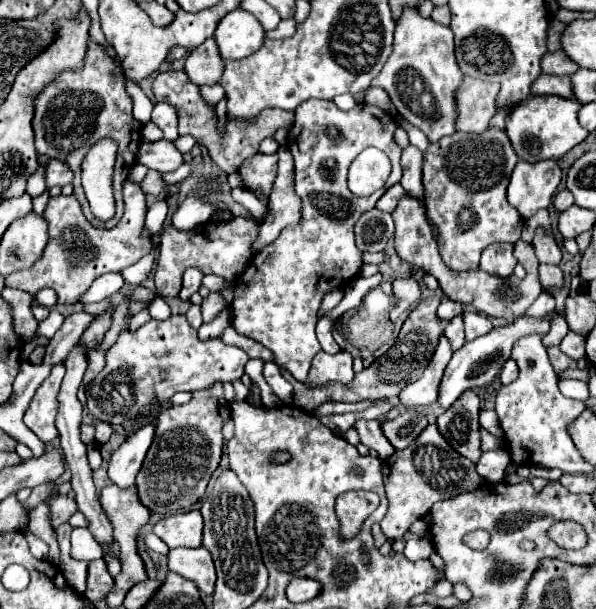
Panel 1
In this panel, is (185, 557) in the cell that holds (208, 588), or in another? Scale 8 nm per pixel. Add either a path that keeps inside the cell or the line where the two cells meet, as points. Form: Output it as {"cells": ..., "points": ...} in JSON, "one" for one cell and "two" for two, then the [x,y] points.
{"cells":"one","points":[[203,571]]}

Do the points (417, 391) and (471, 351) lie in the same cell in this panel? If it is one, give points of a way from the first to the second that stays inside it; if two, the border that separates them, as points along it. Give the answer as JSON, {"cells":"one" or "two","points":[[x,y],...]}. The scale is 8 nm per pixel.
{"cells":"two","points":[[436,402],[440,382],[446,371],[446,366],[451,360],[453,351]]}

